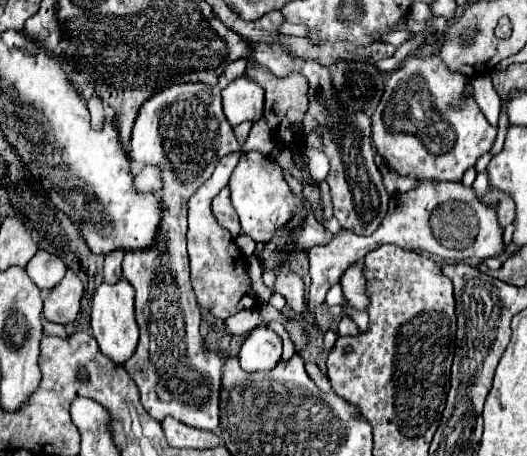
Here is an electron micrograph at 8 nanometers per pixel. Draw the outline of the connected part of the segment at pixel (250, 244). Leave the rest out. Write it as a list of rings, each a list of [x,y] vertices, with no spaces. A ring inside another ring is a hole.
[[[242,234],[242,236],[238,236],[234,242],[236,242],[236,246],[238,246],[246,256],[252,256],[252,254],[256,252],[256,242],[254,242],[250,236],[244,236],[244,234]]]

